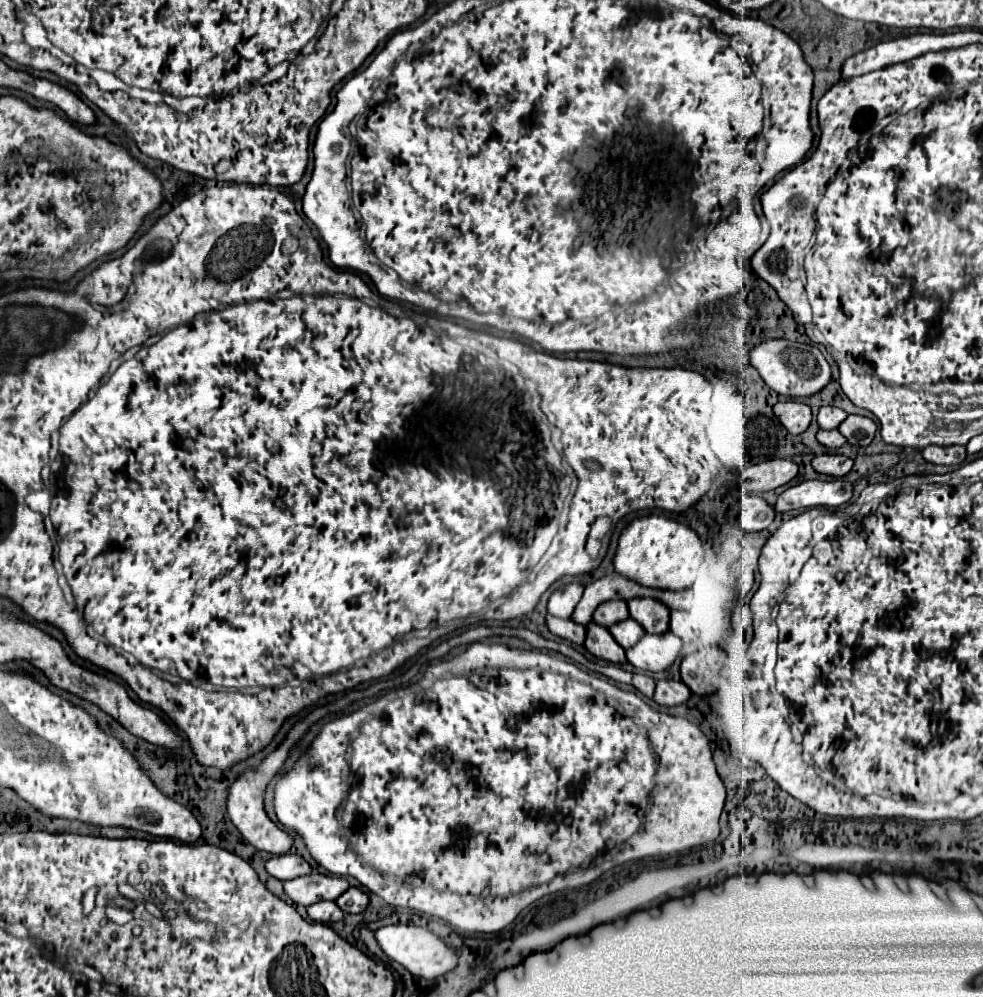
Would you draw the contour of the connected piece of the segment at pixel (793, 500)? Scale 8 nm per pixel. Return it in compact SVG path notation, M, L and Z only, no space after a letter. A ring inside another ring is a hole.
M806 480L786 488L778 500L776 510L788 512L798 508L838 508L852 498L852 484L846 480Z

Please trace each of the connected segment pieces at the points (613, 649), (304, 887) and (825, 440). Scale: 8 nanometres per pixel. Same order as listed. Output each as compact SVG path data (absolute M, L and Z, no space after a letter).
M596 622L586 624L584 646L588 648L588 652L592 652L598 658L604 658L604 660L610 660L610 662L626 662L624 648L620 648L620 644L616 644L612 634Z
M310 872L306 876L292 878L284 882L284 892L302 906L320 902L320 900L336 900L350 888L348 880L342 876L328 876L320 872Z
M818 430L816 438L818 438L820 444L824 444L828 448L838 448L838 446L842 446L846 442L844 436L838 430Z

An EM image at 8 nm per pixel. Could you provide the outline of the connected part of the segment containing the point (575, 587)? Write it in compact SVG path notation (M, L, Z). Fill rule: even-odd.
M570 582L560 590L554 590L550 600L548 600L548 612L552 616L560 616L560 618L570 618L572 610L576 608L580 596L582 596L584 586L578 582Z

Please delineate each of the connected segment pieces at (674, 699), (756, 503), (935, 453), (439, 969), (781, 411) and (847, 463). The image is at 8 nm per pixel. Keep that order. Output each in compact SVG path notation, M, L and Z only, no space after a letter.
M658 680L654 700L662 706L676 706L690 698L690 688L676 680Z
M748 494L740 500L740 504L742 504L742 512L738 520L746 532L760 532L772 524L774 508L768 506L764 498Z
M928 446L922 450L926 462L960 466L966 460L966 446Z
M398 924L398 926L384 926L384 928L376 930L374 936L376 936L378 946L382 948L382 952L388 958L392 958L394 962L402 964L410 974L426 978L426 980L432 980L436 976L442 976L442 974L450 972L456 966L456 962L458 962L456 954L444 944L444 940L438 938L438 936L434 936L426 928L402 926L402 924Z
M786 400L786 402L778 402L774 406L774 414L776 418L782 422L782 426L790 432L790 434L800 434L808 428L812 414L810 414L810 406L806 406L804 402L798 400Z
M822 454L822 456L814 456L812 460L812 468L820 474L828 474L828 476L846 476L852 470L854 462L842 454Z

